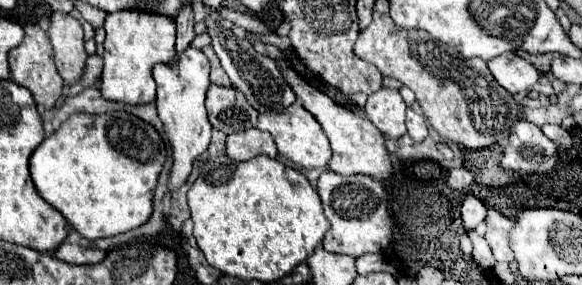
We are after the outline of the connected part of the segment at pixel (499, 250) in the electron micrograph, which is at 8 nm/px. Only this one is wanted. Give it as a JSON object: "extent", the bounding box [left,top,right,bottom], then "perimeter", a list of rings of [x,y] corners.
{"extent":[485,209,513,263],"perimeter":[[[489,209],[487,211],[487,233],[485,233],[485,239],[489,241],[491,245],[491,251],[493,251],[493,257],[497,261],[505,261],[505,263],[513,263],[513,251],[509,247],[509,233],[513,229],[513,221],[503,217],[499,211],[495,209]]]}

